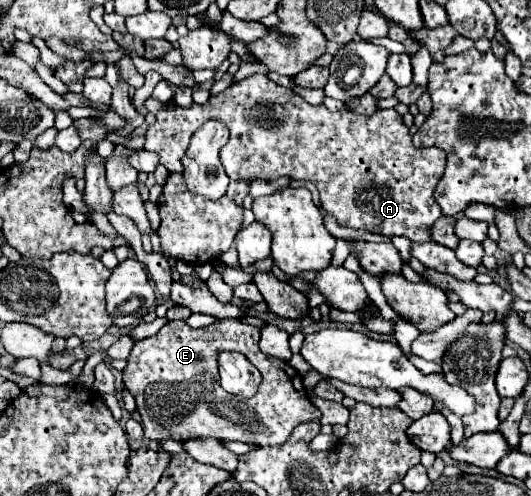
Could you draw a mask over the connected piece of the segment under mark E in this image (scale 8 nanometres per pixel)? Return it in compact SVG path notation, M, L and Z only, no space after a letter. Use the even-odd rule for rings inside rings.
M239 319L215 321L213 325L207 325L203 329L191 329L185 321L169 321L161 327L157 335L137 341L127 359L127 369L123 371L123 385L137 401L137 411L141 415L145 437L155 441L161 439L187 441L195 437L213 437L219 441L241 441L265 447L287 441L295 425L321 419L319 409L315 409L315 405L309 401L301 375L289 363L279 361L275 357L267 357L257 343L259 343L259 329L245 325ZM221 351L239 351L261 371L263 381L255 397L251 399L231 397L227 391L221 389L217 373L217 355Z

